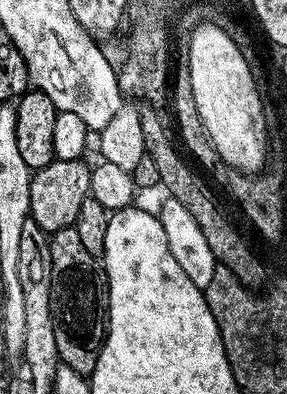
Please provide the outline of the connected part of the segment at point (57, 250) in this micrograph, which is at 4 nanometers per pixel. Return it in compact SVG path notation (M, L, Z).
M75 226L71 228L63 228L57 232L51 233L48 245L50 246L50 314L56 319L54 322L54 338L58 342L58 354L60 355L60 362L63 367L74 370L79 376L88 378L91 377L94 366L98 366L98 354L100 347L104 344L104 337L106 335L106 317L108 315L108 278L102 267L101 261L97 257L91 256L87 252L86 246L82 246L82 241L78 239L78 230Z

